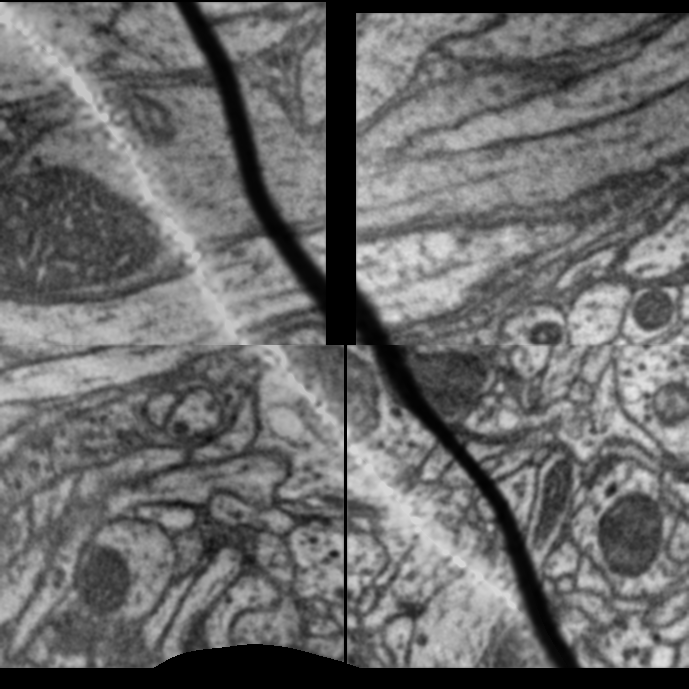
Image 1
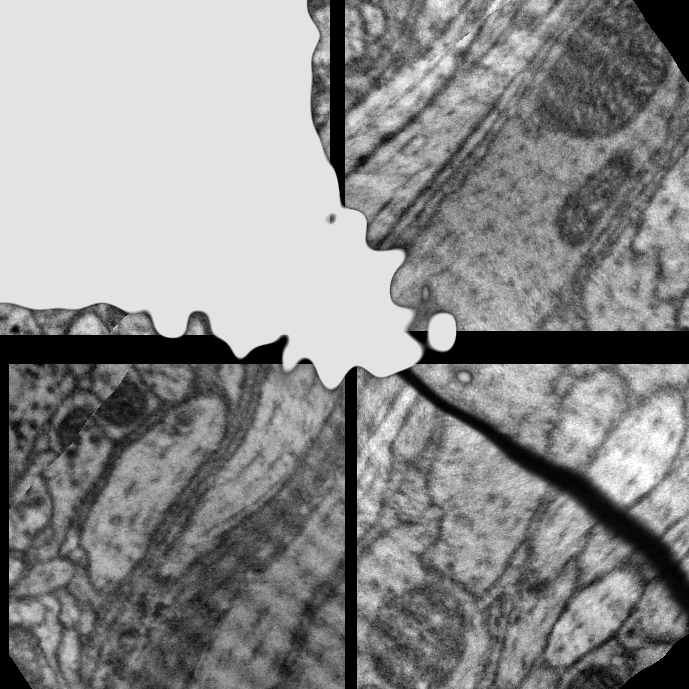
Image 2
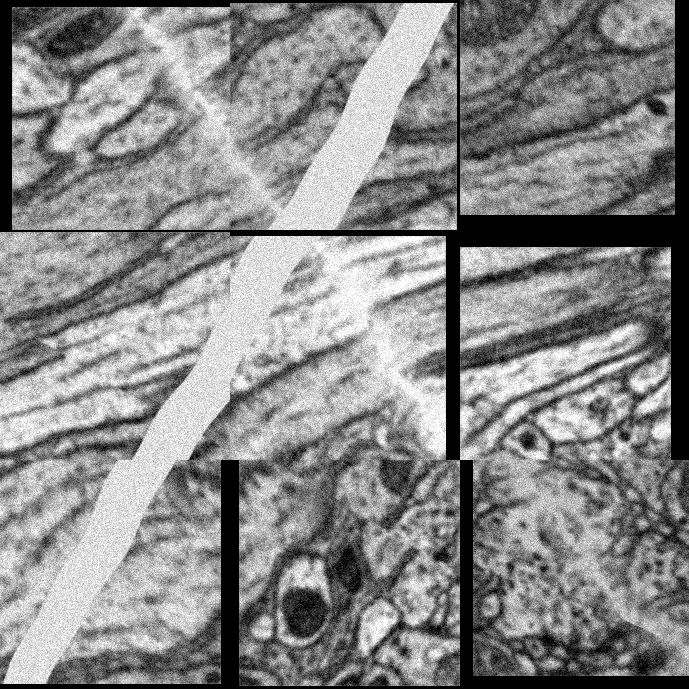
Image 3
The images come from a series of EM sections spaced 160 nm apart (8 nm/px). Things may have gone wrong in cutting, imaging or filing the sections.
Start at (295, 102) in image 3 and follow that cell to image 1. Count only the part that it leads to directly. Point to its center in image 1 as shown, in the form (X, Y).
(379, 55)

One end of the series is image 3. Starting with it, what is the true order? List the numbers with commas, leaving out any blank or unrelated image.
3, 2, 1

